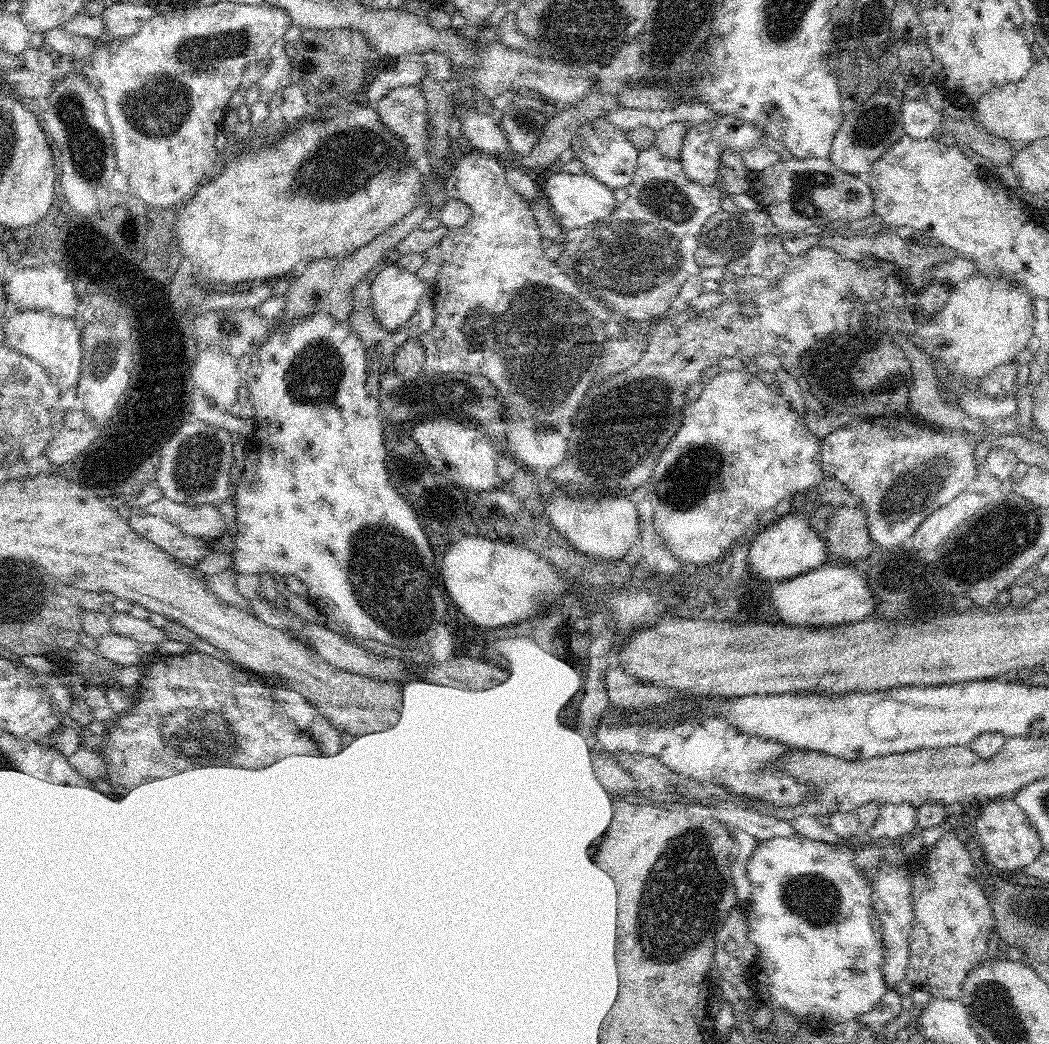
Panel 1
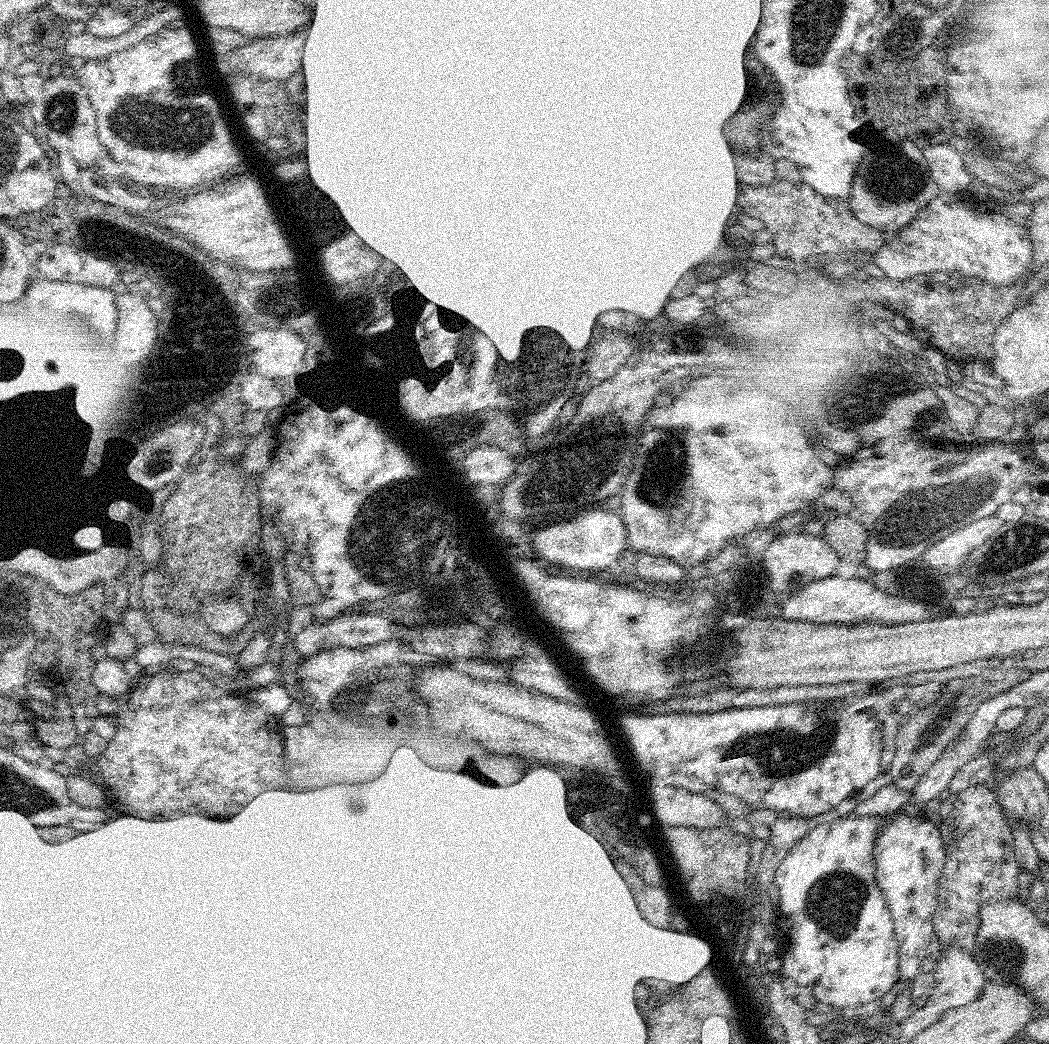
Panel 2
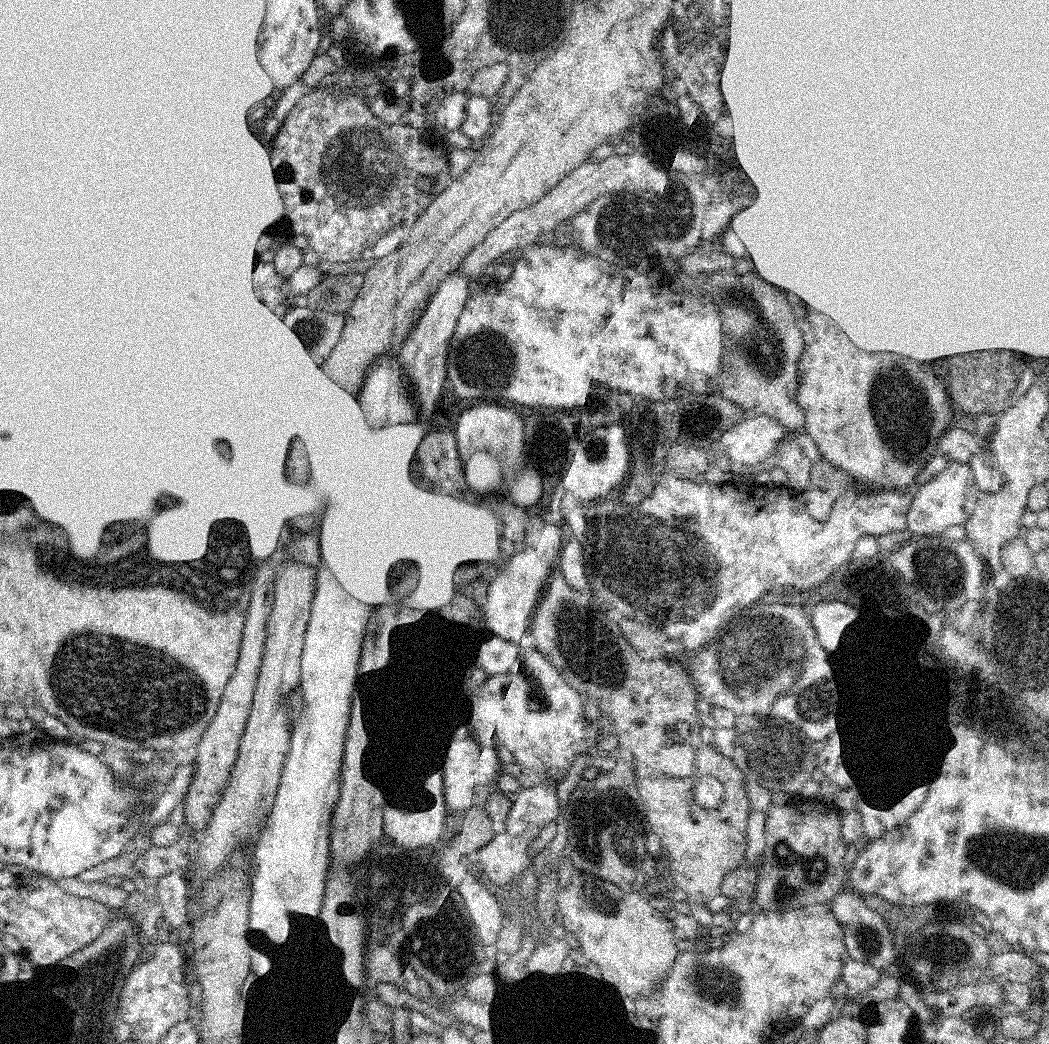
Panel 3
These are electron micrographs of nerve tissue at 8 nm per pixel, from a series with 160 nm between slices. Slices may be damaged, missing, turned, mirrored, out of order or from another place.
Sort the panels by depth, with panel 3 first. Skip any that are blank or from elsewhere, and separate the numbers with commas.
3, 1, 2

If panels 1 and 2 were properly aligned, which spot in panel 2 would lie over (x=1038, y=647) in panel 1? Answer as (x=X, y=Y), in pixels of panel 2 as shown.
(x=1041, y=641)

